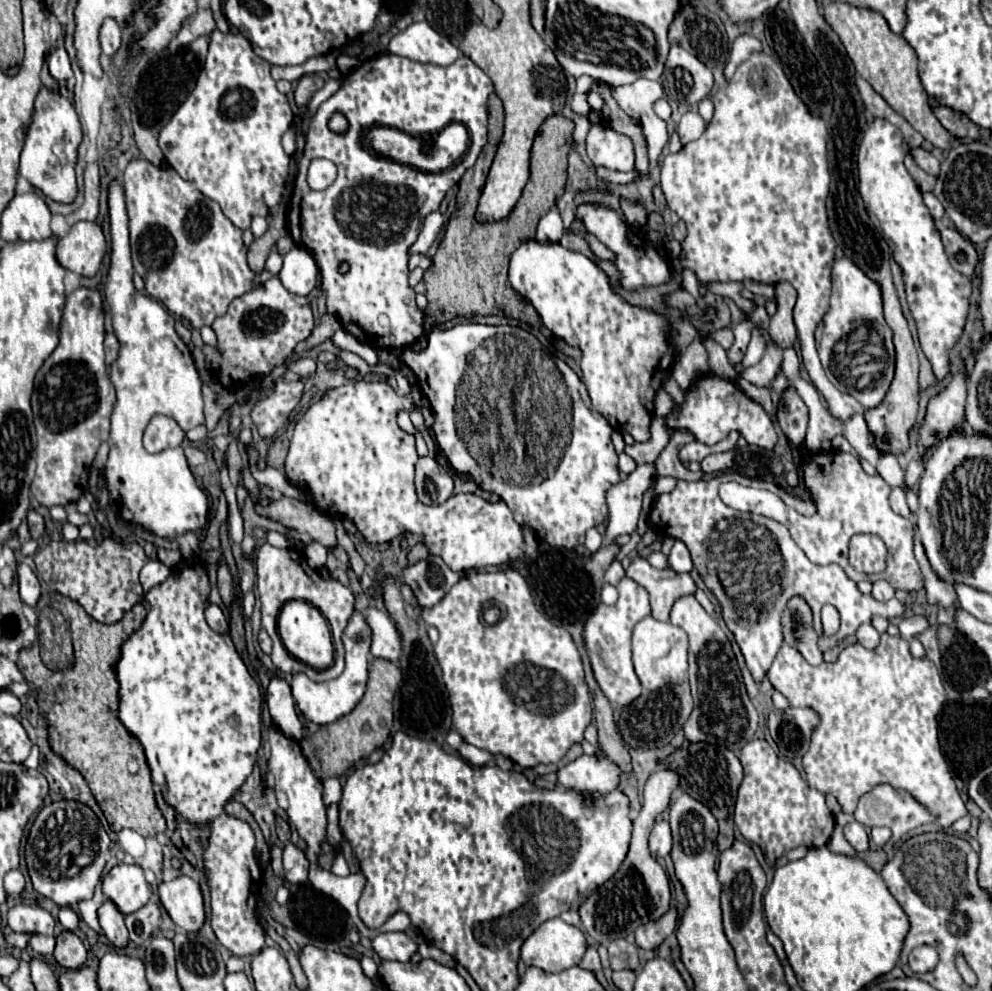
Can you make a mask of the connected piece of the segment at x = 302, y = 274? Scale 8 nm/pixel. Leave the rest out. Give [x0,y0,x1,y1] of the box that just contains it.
[278,247,318,295]

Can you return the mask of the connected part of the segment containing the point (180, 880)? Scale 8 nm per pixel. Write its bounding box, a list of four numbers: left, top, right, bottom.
[158,875,206,933]

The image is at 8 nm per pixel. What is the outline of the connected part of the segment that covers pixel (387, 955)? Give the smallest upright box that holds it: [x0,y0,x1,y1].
[372,933,418,963]

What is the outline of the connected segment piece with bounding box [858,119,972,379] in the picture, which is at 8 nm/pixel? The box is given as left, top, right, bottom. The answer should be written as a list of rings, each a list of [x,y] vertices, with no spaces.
[[[874,119],[860,143],[858,191],[876,229],[888,241],[892,259],[902,269],[906,303],[918,331],[920,347],[932,363],[934,375],[944,379],[948,375],[948,351],[962,335],[966,323],[972,284],[968,277],[952,269],[934,219],[922,201],[922,193],[904,167],[902,133],[884,119]]]

